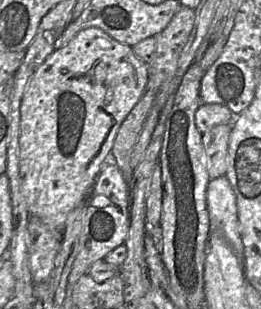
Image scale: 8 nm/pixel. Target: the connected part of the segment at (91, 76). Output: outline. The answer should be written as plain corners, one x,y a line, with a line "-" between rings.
90,27
78,32
71,41
65,46
56,49
39,66
30,78
21,101
20,136
17,148
20,190
31,216
37,217
53,230
63,233
69,213
90,196
95,181
106,164
108,155
111,153
121,124
143,96
148,81
149,67
134,54
132,47
116,41
103,30
96,27

